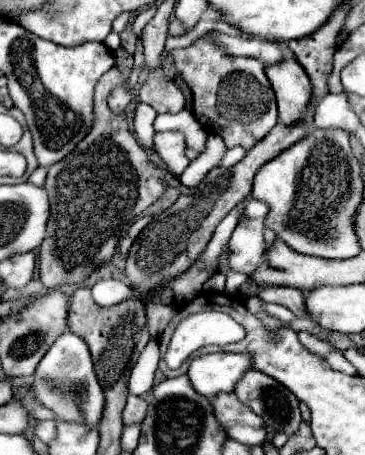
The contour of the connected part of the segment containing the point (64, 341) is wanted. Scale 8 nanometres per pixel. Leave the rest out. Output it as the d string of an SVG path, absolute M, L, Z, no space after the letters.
M65 332L49 348L47 356L39 362L39 368L33 374L31 388L35 400L53 410L61 420L99 424L99 416L103 414L103 390L99 388L85 340L81 340L73 332Z

